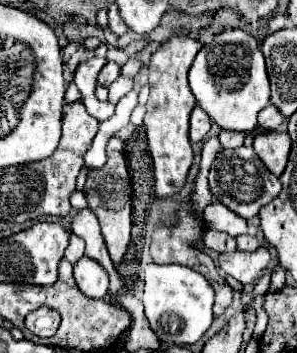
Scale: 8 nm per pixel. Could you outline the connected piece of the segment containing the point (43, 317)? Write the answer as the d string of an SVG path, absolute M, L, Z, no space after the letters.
M41 307L27 315L25 325L29 331L33 331L39 337L51 337L51 335L55 335L55 331L59 327L59 313L49 307Z

